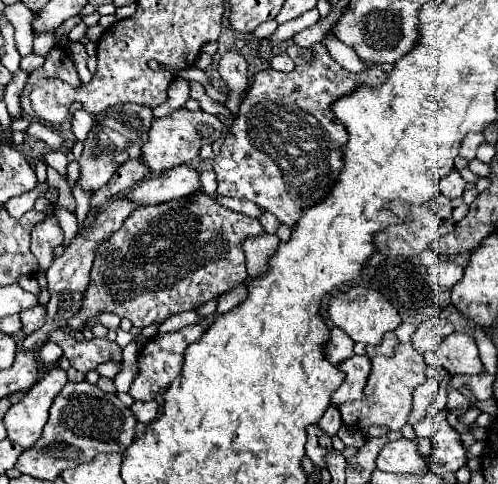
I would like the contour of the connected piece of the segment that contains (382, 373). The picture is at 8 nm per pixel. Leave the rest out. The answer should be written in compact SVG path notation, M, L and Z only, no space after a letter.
M412 340L410 342L400 342L396 346L396 354L392 358L384 356L374 356L372 358L372 372L368 376L366 388L364 388L364 398L344 404L340 408L342 422L350 428L368 428L368 426L388 426L390 430L400 430L410 416L412 410L412 394L418 384L426 382L426 362L424 356L414 350Z

